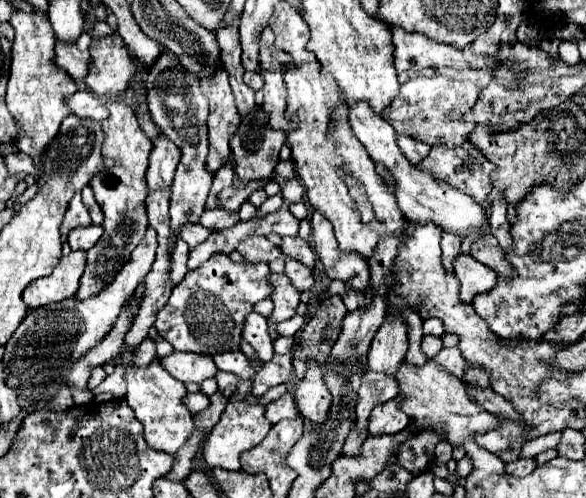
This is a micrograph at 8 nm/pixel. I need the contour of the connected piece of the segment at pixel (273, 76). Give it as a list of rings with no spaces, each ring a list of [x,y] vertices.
[[[260,69],[260,75],[264,79],[264,111],[270,113],[270,127],[272,129],[284,129],[284,131],[292,131],[296,127],[296,119],[288,121],[284,117],[286,111],[286,87],[284,87],[284,79],[280,71],[266,71]]]

